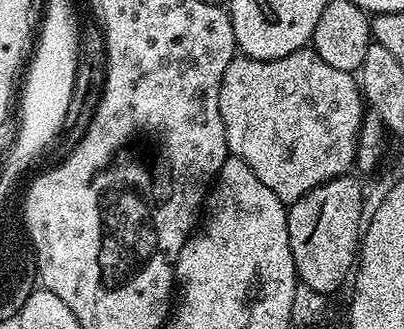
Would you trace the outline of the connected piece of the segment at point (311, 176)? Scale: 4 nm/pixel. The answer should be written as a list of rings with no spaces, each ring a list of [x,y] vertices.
[[[310,46],[302,47],[299,51],[289,53],[280,59],[236,57],[233,61],[229,61],[229,69],[225,69],[225,77],[221,81],[219,104],[221,105],[221,121],[225,125],[225,141],[227,142],[228,152],[234,158],[245,161],[245,165],[249,165],[249,169],[253,169],[253,173],[257,173],[257,178],[268,189],[273,189],[273,193],[277,193],[277,197],[284,205],[296,203],[301,197],[305,197],[305,193],[317,189],[323,183],[328,183],[330,179],[335,179],[338,175],[348,174],[355,167],[359,130],[363,124],[365,114],[365,102],[363,93],[360,91],[360,80],[350,71],[333,69],[333,65],[321,61],[321,57],[317,57],[317,53],[312,51]]]

